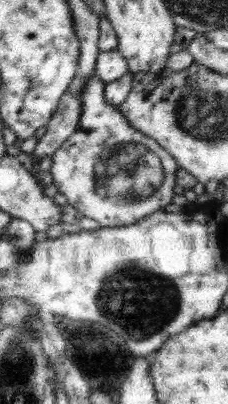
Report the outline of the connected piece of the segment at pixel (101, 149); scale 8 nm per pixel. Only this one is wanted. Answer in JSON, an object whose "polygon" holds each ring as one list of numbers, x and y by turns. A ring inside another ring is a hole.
{"polygon":[[93,70,93,76,89,78,85,92,81,94,83,106,77,132,73,132,52,154,53,165,49,172,53,178,52,184,57,186,59,193,67,197,69,205,85,217,92,218,100,227,119,227,141,221,172,204,180,167,171,153,163,149,155,139,133,128,117,106,107,104,103,98,104,92,105,84,99,80,96,70]]}

